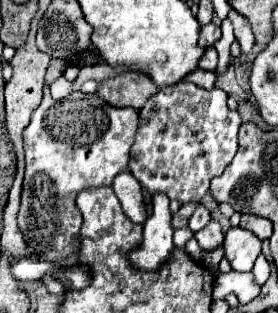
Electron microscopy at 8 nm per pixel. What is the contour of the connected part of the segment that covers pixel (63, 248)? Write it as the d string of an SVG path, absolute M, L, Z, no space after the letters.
M74 92L68 100L60 100L56 102L50 94L44 94L42 104L36 108L36 112L32 114L32 120L28 124L28 128L24 130L24 150L26 150L26 176L24 176L24 190L22 190L22 204L20 204L20 212L18 212L18 226L22 228L28 248L36 250L36 256L40 256L40 260L46 262L56 262L62 260L66 256L72 256L78 252L78 228L82 226L82 214L78 212L74 200L78 196L78 192L86 186L110 186L114 176L118 172L122 172L122 168L128 170L128 160L130 160L130 146L134 144L134 132L138 128L138 112L134 108L114 108L110 104L106 104L106 100L102 100L98 94L84 94L84 92Z

